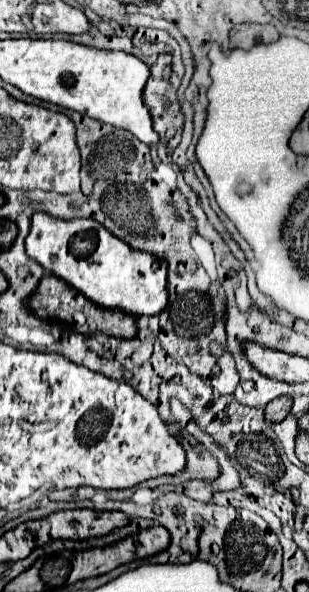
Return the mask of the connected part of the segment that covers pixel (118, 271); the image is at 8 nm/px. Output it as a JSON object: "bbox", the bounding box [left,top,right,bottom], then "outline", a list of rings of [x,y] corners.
{"bbox":[25,212,167,316],"outline":[[[35,212],[25,250],[47,272],[57,274],[99,306],[125,310],[133,316],[153,316],[167,306],[167,264],[159,262],[155,268],[155,256],[129,248],[97,220],[55,220],[45,212]]]}

